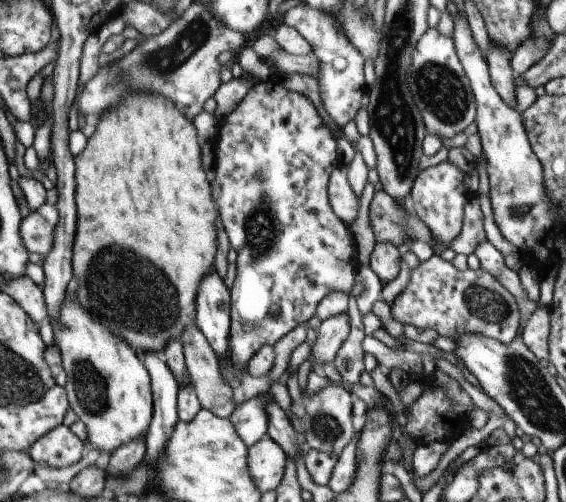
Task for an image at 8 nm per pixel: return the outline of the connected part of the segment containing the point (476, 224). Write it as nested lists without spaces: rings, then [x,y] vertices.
[[[471,194],[464,204],[464,217],[459,234],[448,244],[447,247],[455,254],[467,256],[474,251],[474,246],[485,241],[485,233],[482,227],[482,215],[477,203],[477,197]]]

